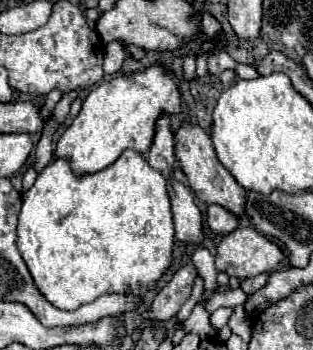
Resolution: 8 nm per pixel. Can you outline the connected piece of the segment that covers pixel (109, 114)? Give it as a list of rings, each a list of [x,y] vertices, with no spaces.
[[[156,62],[140,72],[120,74],[112,80],[104,80],[90,90],[80,114],[72,126],[60,136],[56,156],[66,156],[76,174],[92,174],[110,166],[126,148],[134,148],[140,154],[150,150],[154,142],[156,122],[162,114],[180,114],[180,90],[172,74],[162,62]]]

